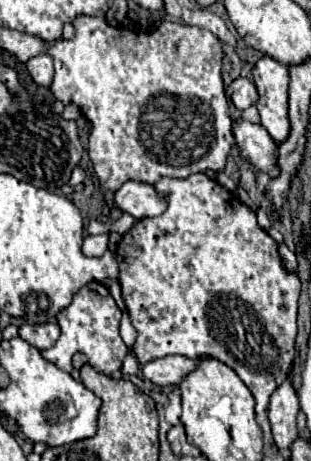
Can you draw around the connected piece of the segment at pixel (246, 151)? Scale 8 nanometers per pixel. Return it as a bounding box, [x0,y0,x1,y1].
[234,119,278,177]

